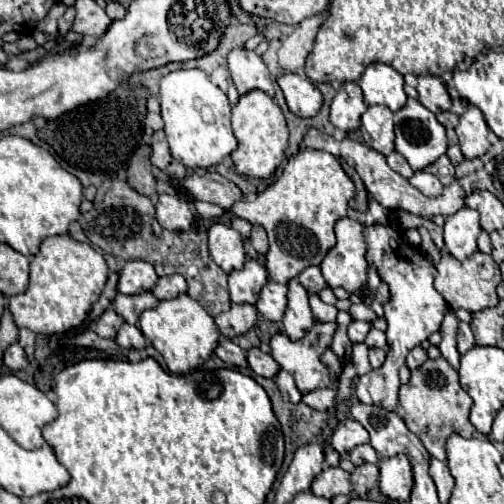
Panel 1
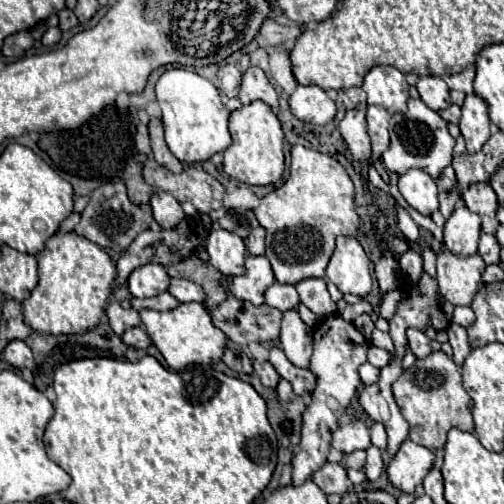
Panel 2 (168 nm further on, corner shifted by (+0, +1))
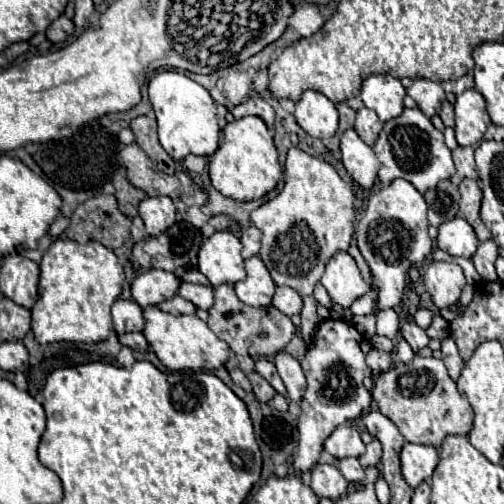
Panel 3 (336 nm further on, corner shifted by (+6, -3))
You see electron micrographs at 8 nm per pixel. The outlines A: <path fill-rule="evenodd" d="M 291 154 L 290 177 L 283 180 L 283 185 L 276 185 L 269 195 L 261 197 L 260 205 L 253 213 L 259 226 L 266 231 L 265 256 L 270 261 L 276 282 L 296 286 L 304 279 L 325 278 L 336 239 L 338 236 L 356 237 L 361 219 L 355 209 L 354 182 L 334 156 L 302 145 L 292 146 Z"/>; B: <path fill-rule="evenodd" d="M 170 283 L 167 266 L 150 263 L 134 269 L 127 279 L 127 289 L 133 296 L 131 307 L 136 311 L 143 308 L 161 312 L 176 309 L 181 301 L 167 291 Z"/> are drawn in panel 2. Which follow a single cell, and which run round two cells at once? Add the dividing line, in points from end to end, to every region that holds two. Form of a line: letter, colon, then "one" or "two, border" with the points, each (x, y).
A: one
B: two, border (166, 290), (153, 296), (133, 298)

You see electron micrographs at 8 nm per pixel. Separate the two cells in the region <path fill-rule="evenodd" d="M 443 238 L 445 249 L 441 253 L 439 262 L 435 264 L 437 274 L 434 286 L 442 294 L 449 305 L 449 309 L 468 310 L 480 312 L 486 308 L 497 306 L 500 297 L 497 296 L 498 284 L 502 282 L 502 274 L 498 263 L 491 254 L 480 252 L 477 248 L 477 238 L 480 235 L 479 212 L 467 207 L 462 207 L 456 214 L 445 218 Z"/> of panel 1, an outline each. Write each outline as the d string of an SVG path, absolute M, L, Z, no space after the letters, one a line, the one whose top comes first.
M462 207L456 214L445 219L444 250L457 260L466 260L478 251L477 238L481 232L479 212L472 208Z
M443 250L441 258L435 266L437 274L434 286L446 300L449 309L453 311L464 309L474 313L486 308L494 308L494 306L498 305L500 297L497 296L497 289L498 284L503 280L498 263L495 262L491 254L478 250L472 256L466 258L466 260L460 261Z

